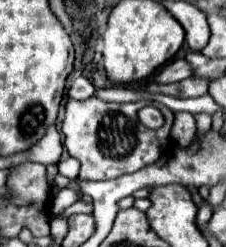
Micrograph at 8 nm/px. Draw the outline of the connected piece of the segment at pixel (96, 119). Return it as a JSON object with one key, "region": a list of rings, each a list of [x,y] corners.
{"region":[[[97,97],[75,101],[69,99],[65,107],[65,119],[63,119],[63,135],[65,135],[65,147],[71,157],[75,157],[81,163],[79,177],[83,181],[107,181],[117,179],[119,175],[133,173],[141,169],[143,165],[155,163],[163,151],[169,147],[169,133],[173,125],[173,111],[165,105],[159,105],[165,125],[157,131],[147,129],[139,123],[137,111],[145,107],[147,103],[107,103]]]}

